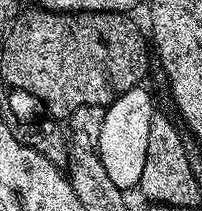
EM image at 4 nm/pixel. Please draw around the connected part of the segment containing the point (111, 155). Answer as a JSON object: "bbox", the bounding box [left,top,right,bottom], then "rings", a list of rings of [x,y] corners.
{"bbox":[98,86,153,190],"rings":[[[144,86],[126,90],[126,94],[104,108],[98,151],[102,166],[106,166],[106,175],[113,180],[114,186],[131,190],[139,185],[142,170],[146,166],[146,145],[150,139],[150,118],[153,114],[152,96]]]}

